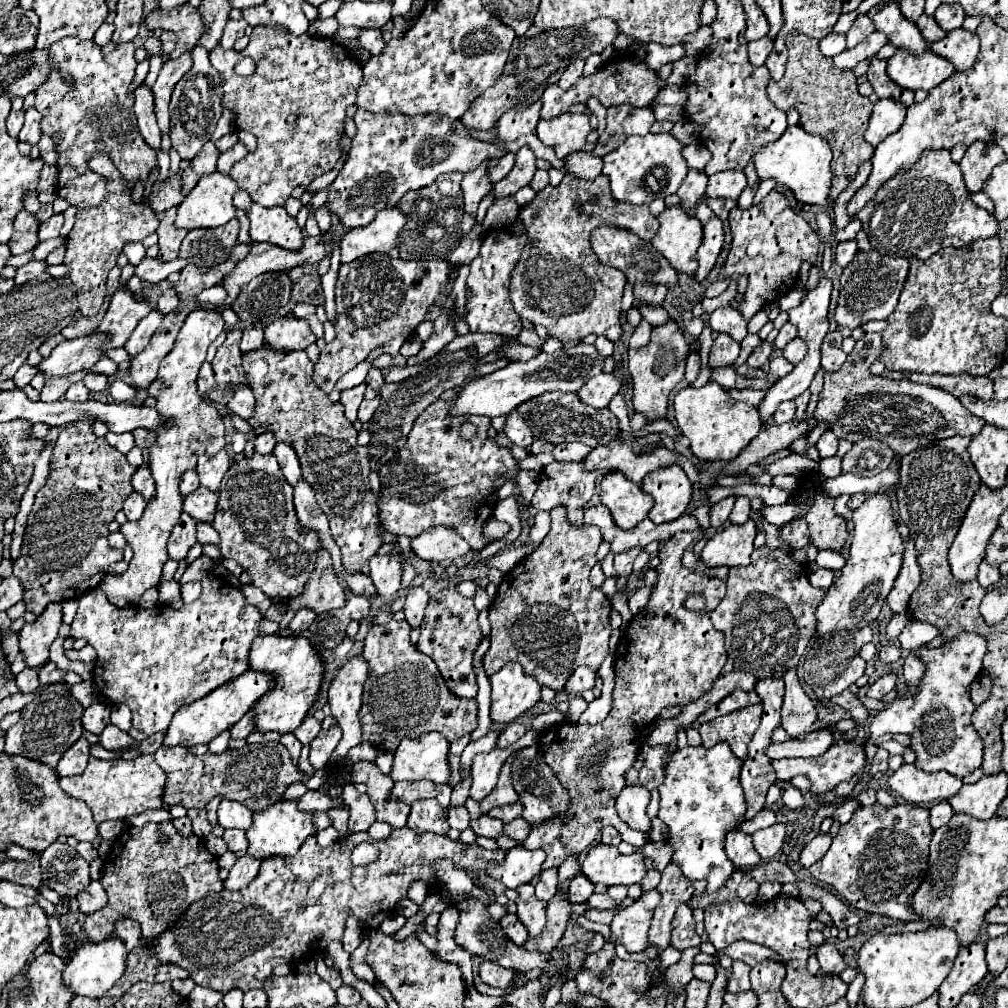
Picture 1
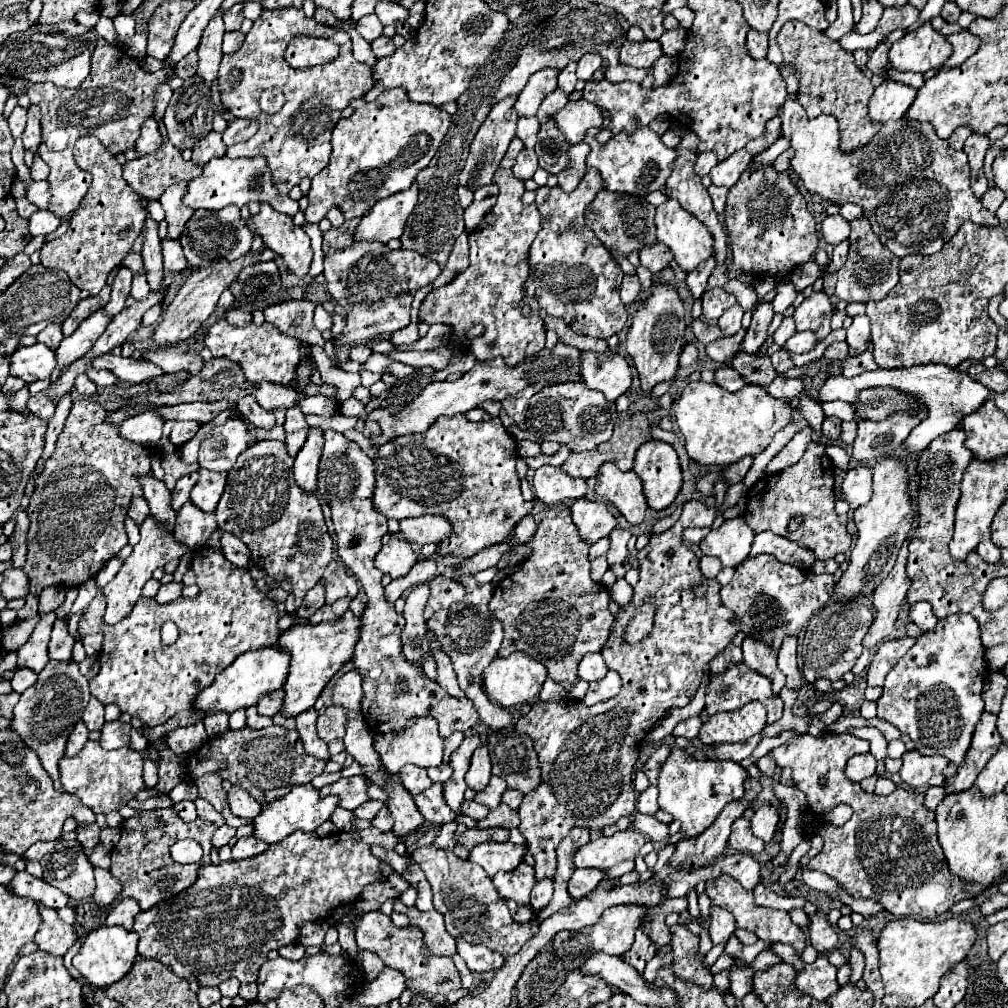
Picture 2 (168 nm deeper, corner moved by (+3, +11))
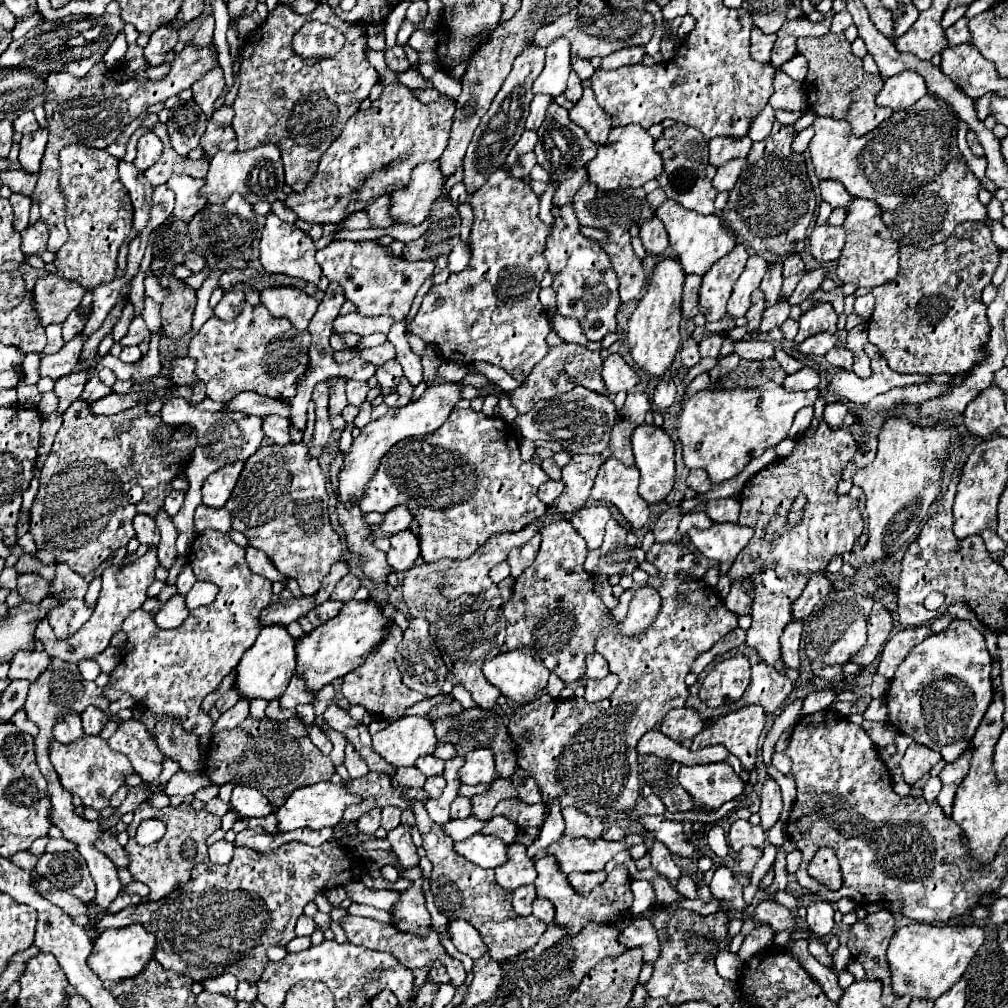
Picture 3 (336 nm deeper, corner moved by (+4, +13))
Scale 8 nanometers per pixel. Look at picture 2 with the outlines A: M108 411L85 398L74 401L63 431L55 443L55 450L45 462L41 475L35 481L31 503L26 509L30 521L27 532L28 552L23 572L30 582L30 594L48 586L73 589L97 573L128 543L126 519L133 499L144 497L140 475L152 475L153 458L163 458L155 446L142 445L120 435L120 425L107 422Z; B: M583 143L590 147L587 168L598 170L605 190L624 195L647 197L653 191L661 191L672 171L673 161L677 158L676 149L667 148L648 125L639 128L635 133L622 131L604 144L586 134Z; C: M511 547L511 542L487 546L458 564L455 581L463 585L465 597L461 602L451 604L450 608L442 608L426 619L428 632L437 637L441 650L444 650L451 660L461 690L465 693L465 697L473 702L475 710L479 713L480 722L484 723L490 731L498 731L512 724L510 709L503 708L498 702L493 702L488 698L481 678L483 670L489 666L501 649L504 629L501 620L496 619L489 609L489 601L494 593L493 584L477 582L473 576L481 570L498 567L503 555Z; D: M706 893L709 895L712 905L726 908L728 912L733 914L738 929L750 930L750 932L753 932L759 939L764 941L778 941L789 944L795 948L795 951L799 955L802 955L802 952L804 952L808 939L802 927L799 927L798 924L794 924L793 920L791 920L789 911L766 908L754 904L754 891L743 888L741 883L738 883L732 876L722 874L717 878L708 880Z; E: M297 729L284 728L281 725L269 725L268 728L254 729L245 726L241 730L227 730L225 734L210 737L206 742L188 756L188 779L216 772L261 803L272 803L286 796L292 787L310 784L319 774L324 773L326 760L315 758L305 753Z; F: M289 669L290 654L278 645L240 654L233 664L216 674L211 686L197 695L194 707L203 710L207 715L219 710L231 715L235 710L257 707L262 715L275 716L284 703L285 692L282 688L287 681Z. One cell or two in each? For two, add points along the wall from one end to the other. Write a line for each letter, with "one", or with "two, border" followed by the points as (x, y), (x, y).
A: one
B: one
C: one
D: one
E: one
F: two, border (282, 689), (265, 694), (256, 706)

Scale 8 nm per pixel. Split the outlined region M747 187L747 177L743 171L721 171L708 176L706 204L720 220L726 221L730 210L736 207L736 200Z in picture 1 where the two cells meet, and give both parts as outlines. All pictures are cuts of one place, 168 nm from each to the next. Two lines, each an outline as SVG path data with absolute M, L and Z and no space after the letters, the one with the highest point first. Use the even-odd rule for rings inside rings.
M721 171L708 176L706 186L707 198L737 200L747 187L747 177L743 171Z
M708 198L706 199L706 204L722 222L728 219L730 210L737 206L736 200L722 198Z

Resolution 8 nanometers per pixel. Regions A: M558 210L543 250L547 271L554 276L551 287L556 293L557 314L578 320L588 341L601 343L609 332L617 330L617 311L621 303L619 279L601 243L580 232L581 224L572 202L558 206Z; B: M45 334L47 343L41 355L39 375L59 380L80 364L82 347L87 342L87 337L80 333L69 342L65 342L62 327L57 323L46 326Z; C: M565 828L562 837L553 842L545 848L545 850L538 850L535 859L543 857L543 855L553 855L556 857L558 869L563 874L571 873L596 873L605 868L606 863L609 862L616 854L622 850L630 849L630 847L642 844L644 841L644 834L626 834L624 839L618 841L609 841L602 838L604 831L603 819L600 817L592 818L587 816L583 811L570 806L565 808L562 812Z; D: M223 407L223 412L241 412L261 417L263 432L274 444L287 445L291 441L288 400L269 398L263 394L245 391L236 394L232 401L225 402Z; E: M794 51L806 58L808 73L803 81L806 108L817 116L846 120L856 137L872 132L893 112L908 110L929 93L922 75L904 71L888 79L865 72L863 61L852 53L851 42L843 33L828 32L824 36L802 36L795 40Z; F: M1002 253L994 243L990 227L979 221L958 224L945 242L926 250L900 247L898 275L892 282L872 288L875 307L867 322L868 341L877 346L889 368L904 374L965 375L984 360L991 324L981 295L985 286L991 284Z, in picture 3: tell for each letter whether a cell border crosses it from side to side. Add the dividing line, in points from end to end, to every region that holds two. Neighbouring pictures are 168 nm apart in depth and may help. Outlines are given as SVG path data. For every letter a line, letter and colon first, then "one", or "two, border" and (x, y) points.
A: one
B: two, border (65, 342), (54, 353), (42, 354)
C: two, border (562, 837), (582, 836), (601, 837)
D: two, border (261, 417), (273, 413), (289, 419)
E: two, border (883, 79), (883, 84), (874, 96), (874, 101), (881, 106), (889, 107), (893, 111)
F: one

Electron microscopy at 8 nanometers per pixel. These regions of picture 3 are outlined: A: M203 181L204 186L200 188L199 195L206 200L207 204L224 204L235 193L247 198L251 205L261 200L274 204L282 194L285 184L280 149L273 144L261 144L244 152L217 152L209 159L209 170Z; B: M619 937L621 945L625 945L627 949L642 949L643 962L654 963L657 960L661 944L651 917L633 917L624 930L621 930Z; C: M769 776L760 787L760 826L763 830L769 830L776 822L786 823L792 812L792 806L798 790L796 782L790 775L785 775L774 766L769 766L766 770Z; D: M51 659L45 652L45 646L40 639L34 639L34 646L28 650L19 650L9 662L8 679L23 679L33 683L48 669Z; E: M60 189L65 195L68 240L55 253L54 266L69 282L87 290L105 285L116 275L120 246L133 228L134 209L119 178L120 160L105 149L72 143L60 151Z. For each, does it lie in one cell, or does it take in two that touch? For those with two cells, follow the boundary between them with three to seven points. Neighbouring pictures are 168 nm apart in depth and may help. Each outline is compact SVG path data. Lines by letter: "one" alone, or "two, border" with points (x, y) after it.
A: one
B: one
C: two, border (769, 776), (780, 789), (779, 792), (782, 799), (782, 809), (779, 812), (780, 818)
D: one
E: one

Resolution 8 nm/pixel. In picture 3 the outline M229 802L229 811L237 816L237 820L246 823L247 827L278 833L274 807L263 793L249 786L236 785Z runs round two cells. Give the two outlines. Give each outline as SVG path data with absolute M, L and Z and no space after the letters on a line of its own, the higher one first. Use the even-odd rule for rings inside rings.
M236 785L229 802L230 807L237 810L241 817L266 817L274 811L269 798L249 786Z
M232 808L229 809L230 812L233 812L237 816L237 820L241 820L246 823L249 828L262 828L262 830L270 833L278 833L277 821L274 813L268 814L266 817L241 817L241 814L237 813L237 810Z

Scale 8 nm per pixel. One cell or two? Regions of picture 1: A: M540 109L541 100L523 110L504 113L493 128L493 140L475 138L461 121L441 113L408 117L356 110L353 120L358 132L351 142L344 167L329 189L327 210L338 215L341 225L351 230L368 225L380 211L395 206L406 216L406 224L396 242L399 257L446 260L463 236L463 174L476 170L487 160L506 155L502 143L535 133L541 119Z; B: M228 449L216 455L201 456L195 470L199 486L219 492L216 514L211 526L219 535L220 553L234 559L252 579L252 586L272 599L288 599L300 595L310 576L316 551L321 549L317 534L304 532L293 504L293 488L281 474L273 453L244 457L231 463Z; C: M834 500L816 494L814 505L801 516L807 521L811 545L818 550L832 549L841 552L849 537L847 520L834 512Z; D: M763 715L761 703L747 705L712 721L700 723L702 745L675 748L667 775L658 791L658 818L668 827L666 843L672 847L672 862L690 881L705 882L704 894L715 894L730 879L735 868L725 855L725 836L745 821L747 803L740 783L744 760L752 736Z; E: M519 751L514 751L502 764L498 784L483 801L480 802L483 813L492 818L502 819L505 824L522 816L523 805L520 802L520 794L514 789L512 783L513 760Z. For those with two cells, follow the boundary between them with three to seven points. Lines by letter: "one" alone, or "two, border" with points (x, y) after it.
A: two, border (462, 174), (459, 171), (442, 173), (430, 184), (408, 190), (397, 201), (395, 206)
B: two, border (231, 463), (221, 479), (218, 487), (219, 491)
C: one
D: two, border (702, 745), (709, 747), (723, 740), (743, 760)
E: two, border (519, 802), (501, 804), (492, 807), (486, 813)

